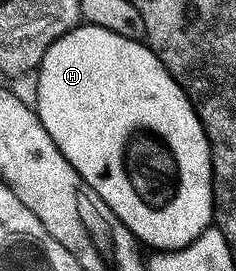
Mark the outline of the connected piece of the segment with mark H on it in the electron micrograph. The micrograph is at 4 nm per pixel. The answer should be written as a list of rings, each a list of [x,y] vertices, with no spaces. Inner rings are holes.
[[[83,23],[81,26],[73,28],[68,34],[64,34],[44,54],[41,64],[36,69],[39,82],[39,96],[36,111],[40,122],[44,122],[44,130],[56,142],[60,154],[72,162],[72,166],[104,198],[104,202],[124,222],[124,226],[134,235],[135,240],[146,244],[150,250],[161,250],[164,252],[174,252],[177,248],[188,246],[201,232],[211,227],[214,219],[214,195],[212,194],[212,178],[210,177],[210,147],[208,138],[204,134],[202,124],[198,116],[194,113],[194,106],[190,99],[184,94],[184,90],[168,74],[168,70],[158,61],[156,54],[145,43],[120,38],[120,34],[112,34],[112,30],[104,30],[100,26],[92,26]]]

